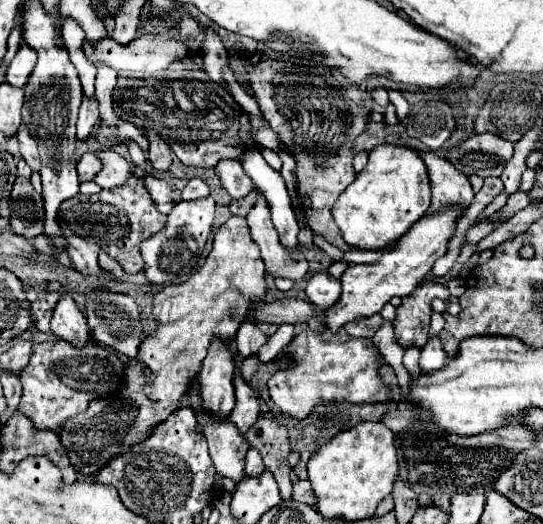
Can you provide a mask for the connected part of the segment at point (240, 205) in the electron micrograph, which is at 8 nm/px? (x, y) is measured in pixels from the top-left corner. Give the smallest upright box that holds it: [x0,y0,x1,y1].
[229,189,257,217]

